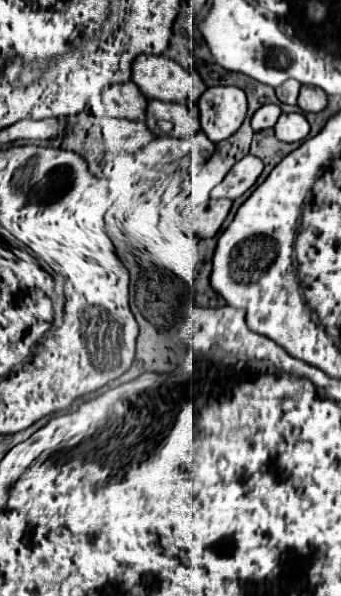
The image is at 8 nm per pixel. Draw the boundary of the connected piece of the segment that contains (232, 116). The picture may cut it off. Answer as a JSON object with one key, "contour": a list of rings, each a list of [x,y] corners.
{"contour":[[[209,87],[197,106],[201,129],[213,143],[231,137],[247,113],[247,99],[239,87]]]}

